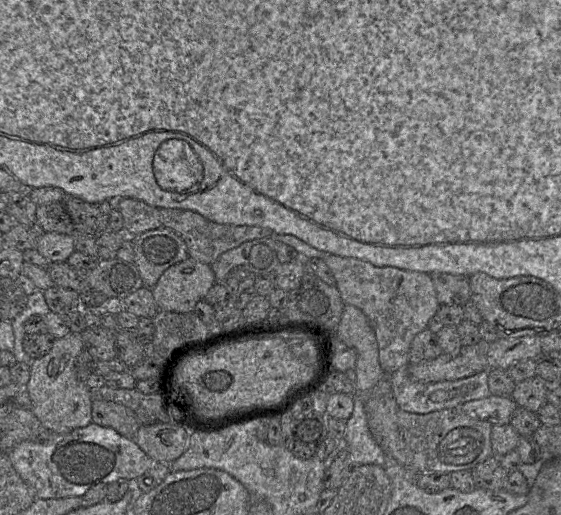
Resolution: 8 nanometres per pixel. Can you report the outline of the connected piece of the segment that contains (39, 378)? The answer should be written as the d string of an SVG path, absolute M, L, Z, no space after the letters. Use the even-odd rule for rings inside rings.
M69 333L63 338L56 339L47 354L32 359L30 362L30 377L25 389L31 399L31 410L51 434L68 433L77 428L86 427L92 422L93 391L86 386L86 383L81 383L76 377L76 360L83 350L81 333Z

